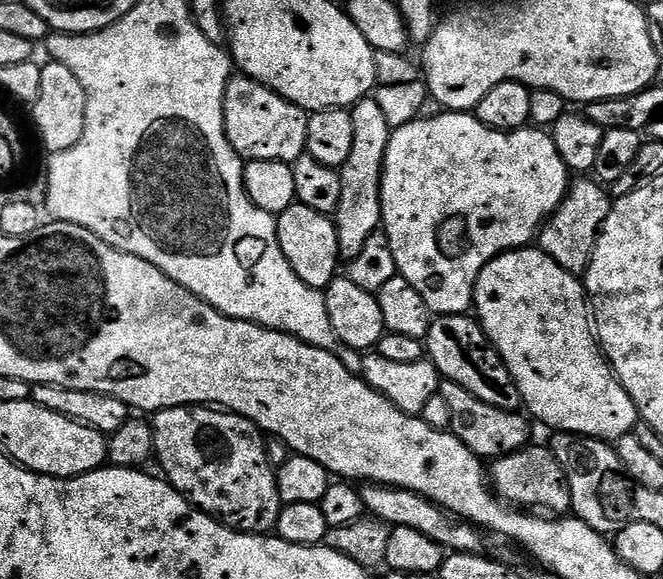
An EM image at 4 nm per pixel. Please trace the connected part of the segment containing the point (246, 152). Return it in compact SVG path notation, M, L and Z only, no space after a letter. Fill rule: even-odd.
M233 74L228 80L224 95L224 125L230 146L245 161L273 160L293 164L299 156L305 155L308 143L309 113L271 92L257 80L243 74Z

